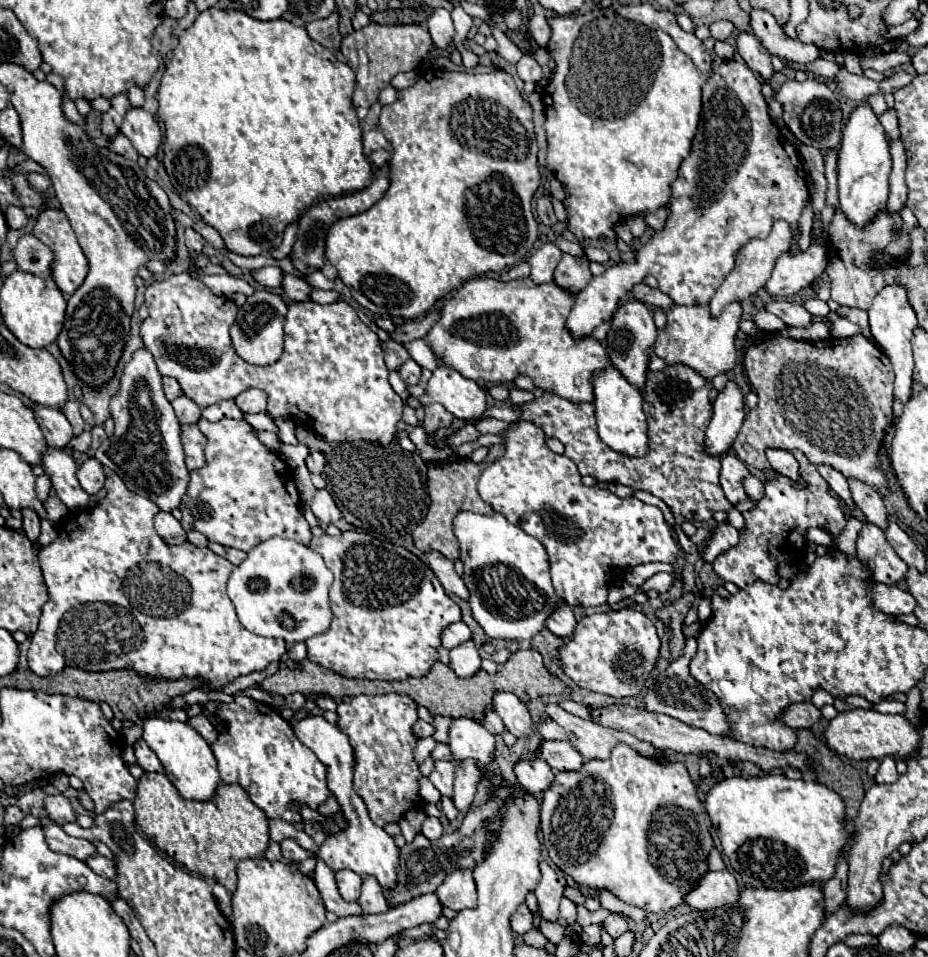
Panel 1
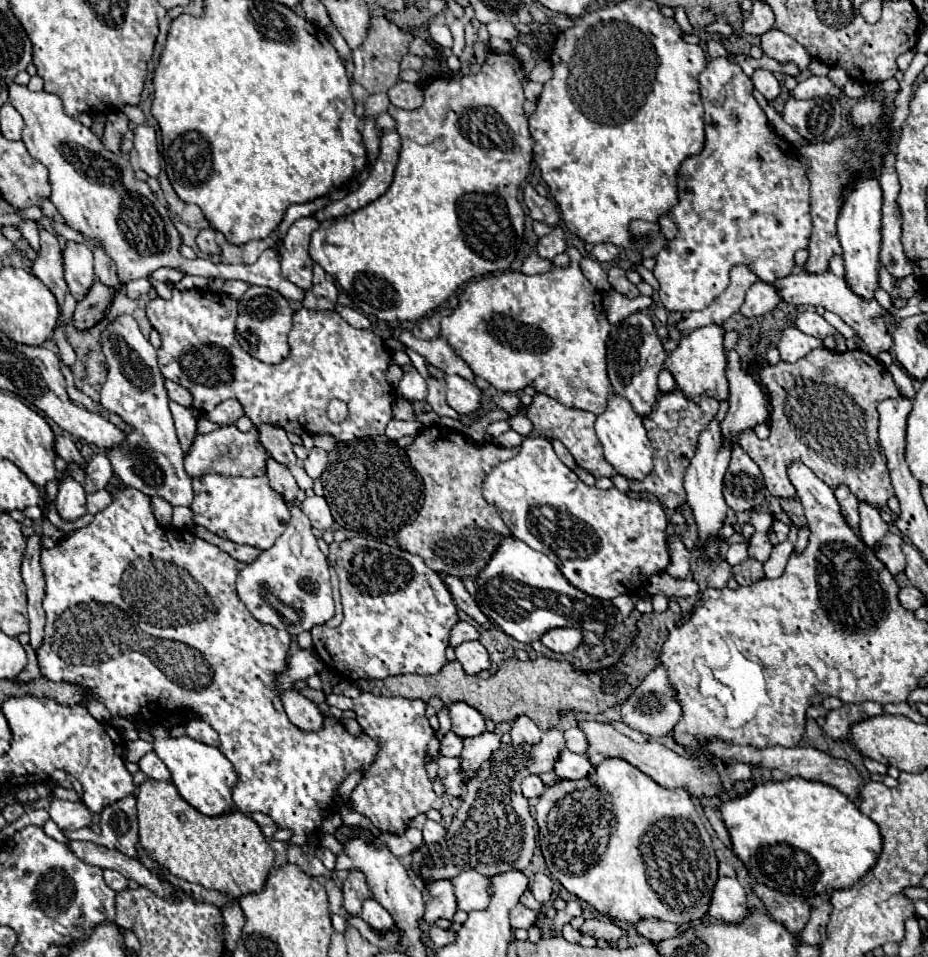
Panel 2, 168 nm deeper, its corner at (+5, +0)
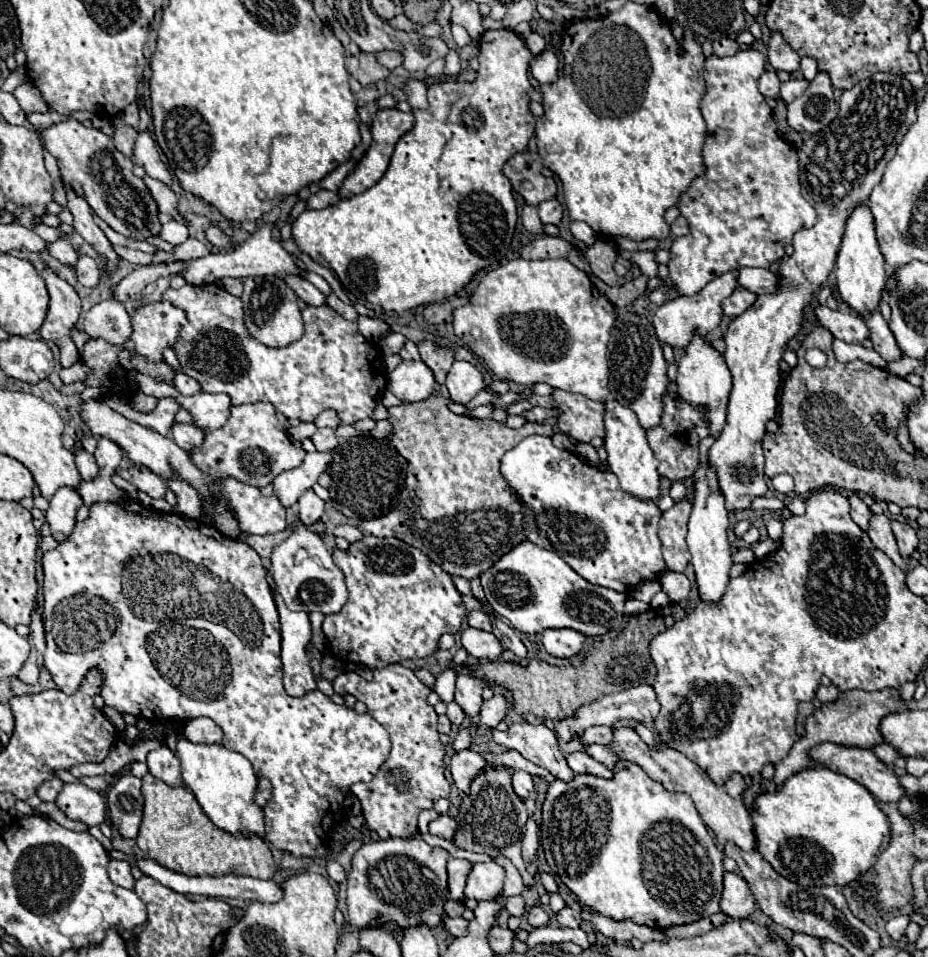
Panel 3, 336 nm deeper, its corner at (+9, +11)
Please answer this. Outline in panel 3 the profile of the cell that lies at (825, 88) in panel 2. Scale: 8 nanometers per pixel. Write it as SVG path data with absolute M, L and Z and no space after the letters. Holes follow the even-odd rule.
M791 78L791 80L781 84L781 98L785 102L791 102L791 100L799 98L805 92L807 86L809 86L809 80L805 80L805 78Z

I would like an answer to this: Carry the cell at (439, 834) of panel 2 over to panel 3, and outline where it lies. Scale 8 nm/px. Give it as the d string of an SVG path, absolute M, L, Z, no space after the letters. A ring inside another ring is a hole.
M441 814L433 822L429 822L429 834L435 834L435 836L451 840L453 832L455 832L455 820L451 816Z

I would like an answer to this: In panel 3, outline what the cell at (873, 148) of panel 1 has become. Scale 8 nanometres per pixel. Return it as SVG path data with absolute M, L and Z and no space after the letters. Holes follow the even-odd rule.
M865 202L855 206L851 216L847 218L845 234L841 240L841 248L837 252L837 262L833 272L837 278L837 292L841 294L841 300L849 308L853 308L859 314L869 314L877 308L881 300L881 292L887 282L887 272L885 272L885 258L879 252L879 242L875 240L875 220Z

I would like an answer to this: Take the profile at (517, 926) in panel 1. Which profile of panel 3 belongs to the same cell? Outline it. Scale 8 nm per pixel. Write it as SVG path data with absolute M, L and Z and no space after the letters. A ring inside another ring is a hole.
M511 896L505 900L505 910L511 916L523 916L525 914L525 900L523 896Z

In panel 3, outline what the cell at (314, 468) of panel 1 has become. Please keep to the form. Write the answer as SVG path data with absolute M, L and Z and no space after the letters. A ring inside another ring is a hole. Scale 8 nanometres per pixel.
M319 428L313 436L311 436L317 452L329 452L337 446L337 438L333 434L333 428Z

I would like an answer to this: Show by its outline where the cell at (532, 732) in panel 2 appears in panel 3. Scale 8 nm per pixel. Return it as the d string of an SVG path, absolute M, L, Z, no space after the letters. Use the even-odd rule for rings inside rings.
M543 720L511 724L507 732L493 730L493 740L505 748L517 750L529 762L547 768L559 780L573 780L573 772L559 752L555 732L551 732Z

